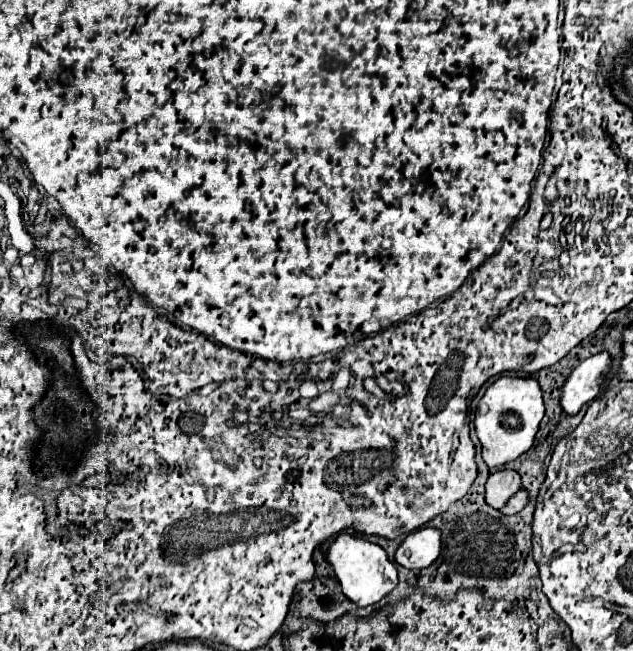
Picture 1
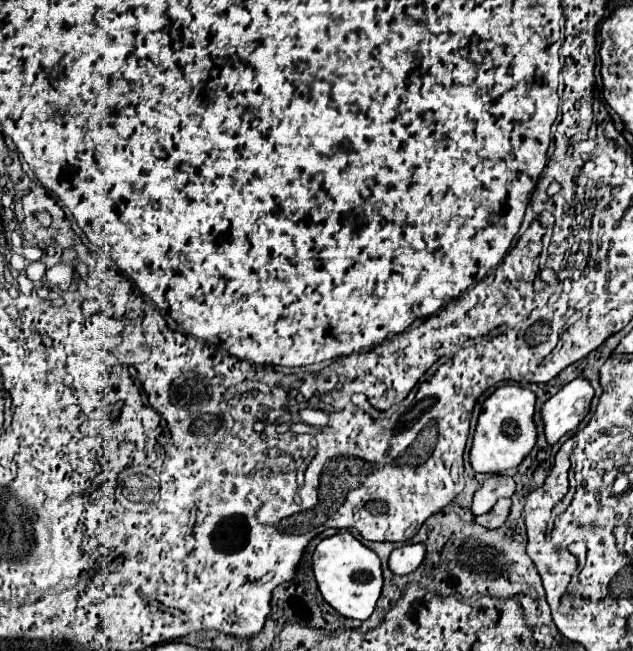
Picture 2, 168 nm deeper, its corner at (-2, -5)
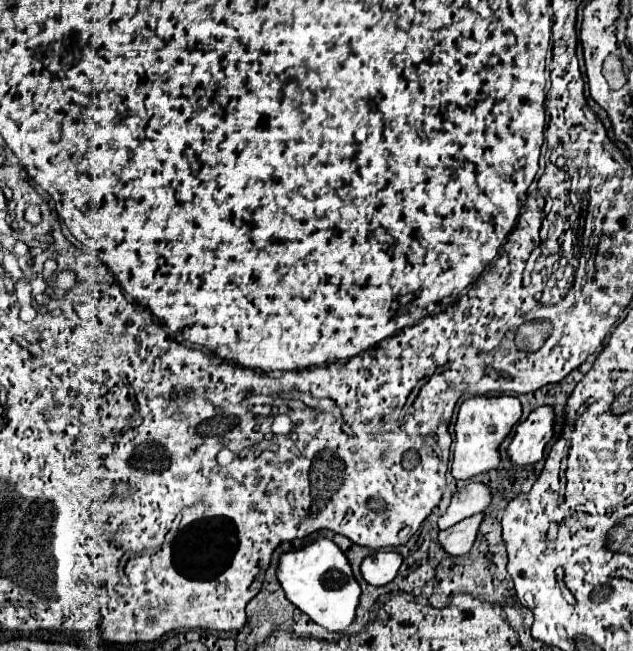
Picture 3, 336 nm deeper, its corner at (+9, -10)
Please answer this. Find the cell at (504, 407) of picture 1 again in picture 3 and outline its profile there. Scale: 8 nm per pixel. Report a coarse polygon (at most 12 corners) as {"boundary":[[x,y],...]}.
{"boundary":[[516,396],[464,400],[452,476],[496,470],[520,420]]}

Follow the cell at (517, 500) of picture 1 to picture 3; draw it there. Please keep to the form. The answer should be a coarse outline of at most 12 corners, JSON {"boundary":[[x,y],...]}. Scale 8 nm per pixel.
{"boundary":[[482,514],[438,534],[448,554],[466,554],[478,536]]}

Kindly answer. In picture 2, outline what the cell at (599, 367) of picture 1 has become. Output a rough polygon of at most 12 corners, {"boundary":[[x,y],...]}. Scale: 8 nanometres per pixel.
{"boundary":[[583,377],[541,407],[555,445],[589,413],[595,391]]}

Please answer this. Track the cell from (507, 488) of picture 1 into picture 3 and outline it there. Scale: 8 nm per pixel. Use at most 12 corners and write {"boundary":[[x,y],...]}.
{"boundary":[[468,482],[452,496],[438,520],[446,530],[488,510],[490,486]]}

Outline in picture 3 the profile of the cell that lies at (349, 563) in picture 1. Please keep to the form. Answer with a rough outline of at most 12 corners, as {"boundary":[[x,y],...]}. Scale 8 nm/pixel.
{"boundary":[[320,538],[280,558],[286,598],[326,630],[354,622],[362,588]]}

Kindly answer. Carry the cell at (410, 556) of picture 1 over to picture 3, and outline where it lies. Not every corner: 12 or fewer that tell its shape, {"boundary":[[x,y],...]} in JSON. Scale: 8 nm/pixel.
{"boundary":[[380,550],[362,562],[372,586],[392,582],[402,566],[396,550]]}

